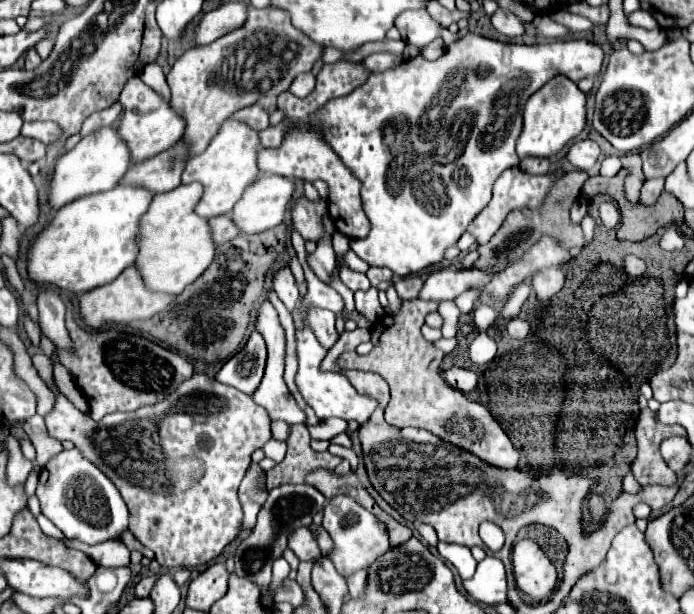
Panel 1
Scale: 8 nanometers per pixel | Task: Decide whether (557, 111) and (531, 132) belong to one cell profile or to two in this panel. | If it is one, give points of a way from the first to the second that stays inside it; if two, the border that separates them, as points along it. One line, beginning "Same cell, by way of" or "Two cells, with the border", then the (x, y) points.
Same cell, by way of (540, 119)

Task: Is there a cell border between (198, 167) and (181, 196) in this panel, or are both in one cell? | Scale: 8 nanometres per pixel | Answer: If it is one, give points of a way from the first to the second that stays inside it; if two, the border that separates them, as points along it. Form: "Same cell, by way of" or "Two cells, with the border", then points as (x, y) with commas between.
Two cells, with the border (181, 184), (189, 185), (198, 182), (203, 187), (200, 200), (197, 200), (194, 211), (197, 216), (207, 220)

